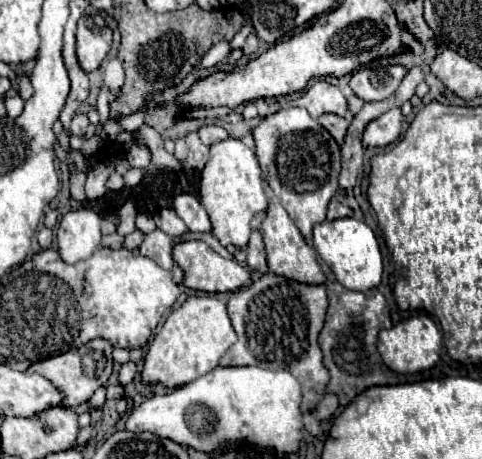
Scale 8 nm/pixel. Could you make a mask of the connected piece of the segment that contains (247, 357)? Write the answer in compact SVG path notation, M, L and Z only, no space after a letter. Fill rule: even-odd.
M274 273L262 275L250 287L242 287L230 297L230 321L238 341L220 359L220 367L256 365L262 369L286 369L302 385L302 411L312 411L326 395L326 383L330 379L318 347L318 331L322 329L326 307L328 299L324 285L302 285L290 279L276 279Z

